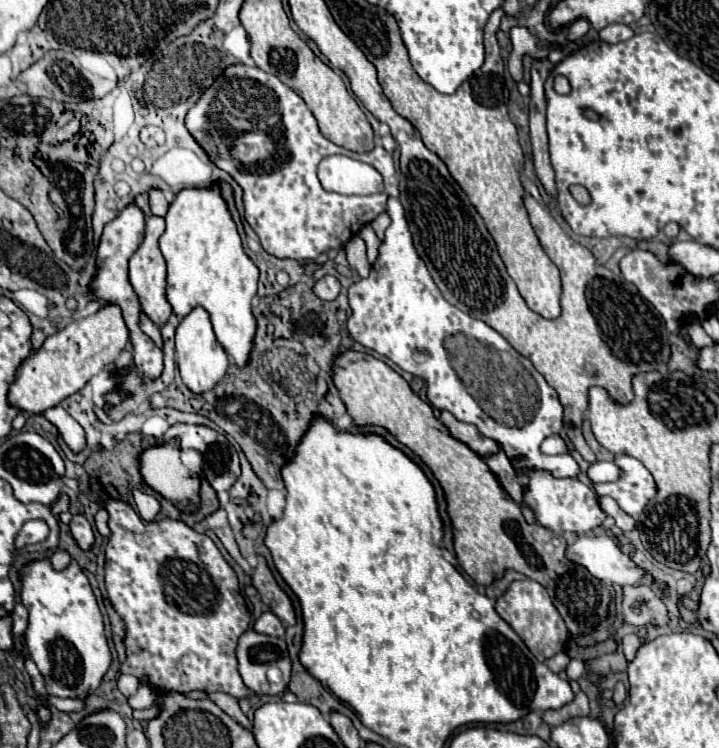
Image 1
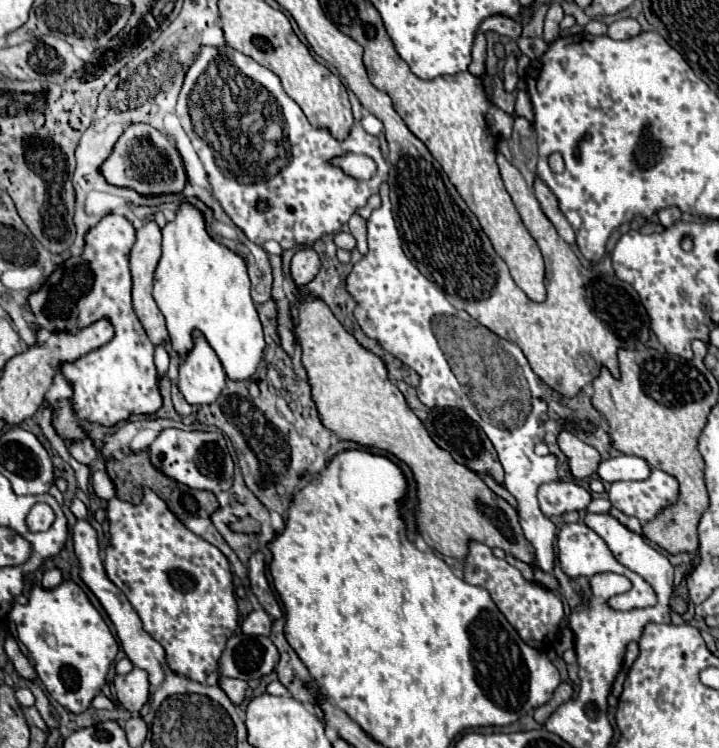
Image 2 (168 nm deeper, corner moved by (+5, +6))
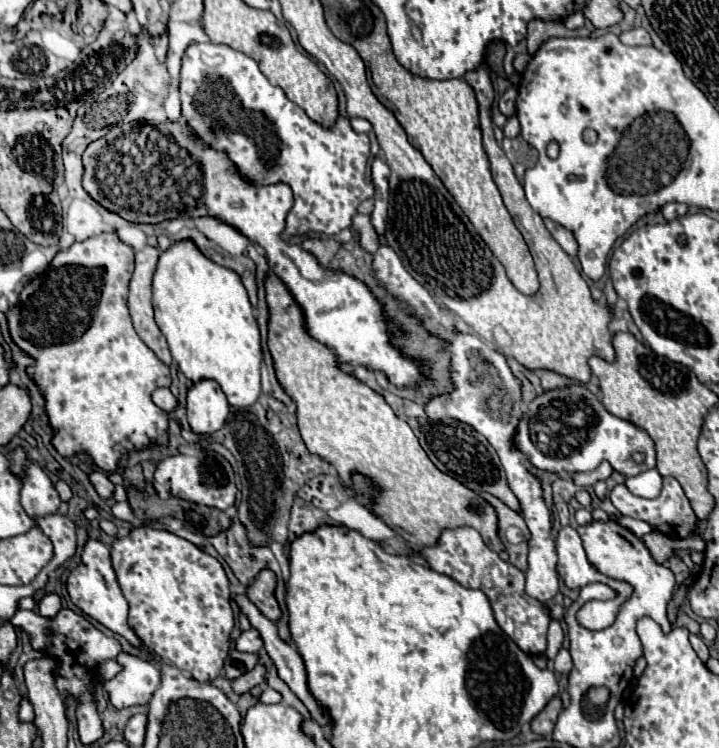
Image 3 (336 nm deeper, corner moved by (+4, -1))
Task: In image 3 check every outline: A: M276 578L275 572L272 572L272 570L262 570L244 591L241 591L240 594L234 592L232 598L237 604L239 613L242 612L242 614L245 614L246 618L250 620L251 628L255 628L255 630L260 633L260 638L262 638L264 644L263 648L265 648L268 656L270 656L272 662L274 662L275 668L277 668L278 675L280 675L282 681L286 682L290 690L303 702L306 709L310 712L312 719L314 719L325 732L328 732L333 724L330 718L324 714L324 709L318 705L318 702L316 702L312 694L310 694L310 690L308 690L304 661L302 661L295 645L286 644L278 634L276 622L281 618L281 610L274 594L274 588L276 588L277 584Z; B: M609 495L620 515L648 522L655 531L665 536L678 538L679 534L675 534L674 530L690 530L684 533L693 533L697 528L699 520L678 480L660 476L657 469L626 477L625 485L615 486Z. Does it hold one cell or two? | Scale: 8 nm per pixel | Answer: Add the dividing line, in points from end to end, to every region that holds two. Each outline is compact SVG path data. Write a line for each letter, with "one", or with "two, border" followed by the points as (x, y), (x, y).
A: two, border (244, 591), (245, 595), (275, 623)
B: two, border (663, 477), (659, 494), (652, 498), (636, 495), (625, 484)

